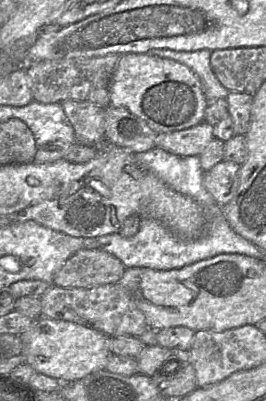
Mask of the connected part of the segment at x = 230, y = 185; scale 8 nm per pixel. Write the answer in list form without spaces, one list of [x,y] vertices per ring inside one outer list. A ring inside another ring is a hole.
[[[221,161],[204,172],[203,184],[220,206],[225,206],[234,196],[238,186],[241,165]]]

